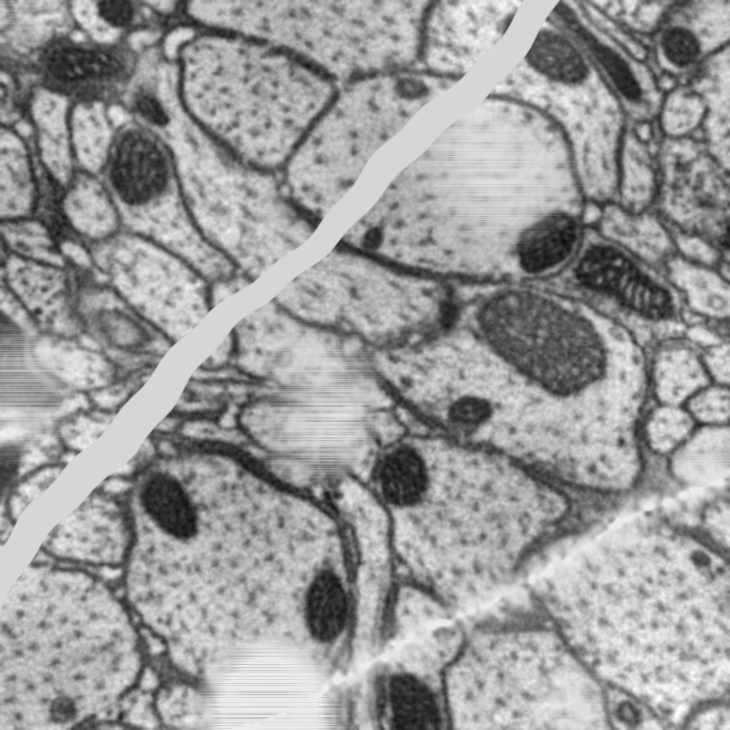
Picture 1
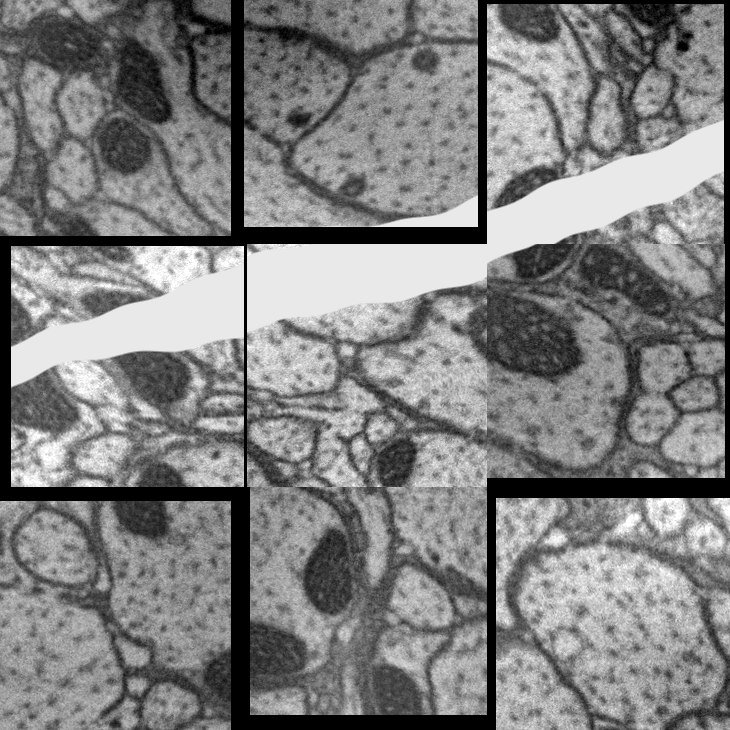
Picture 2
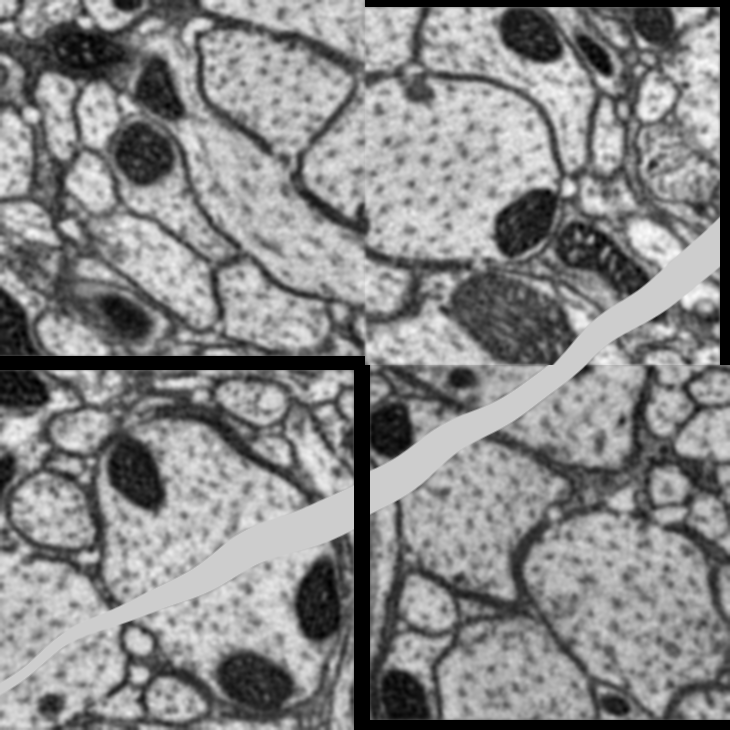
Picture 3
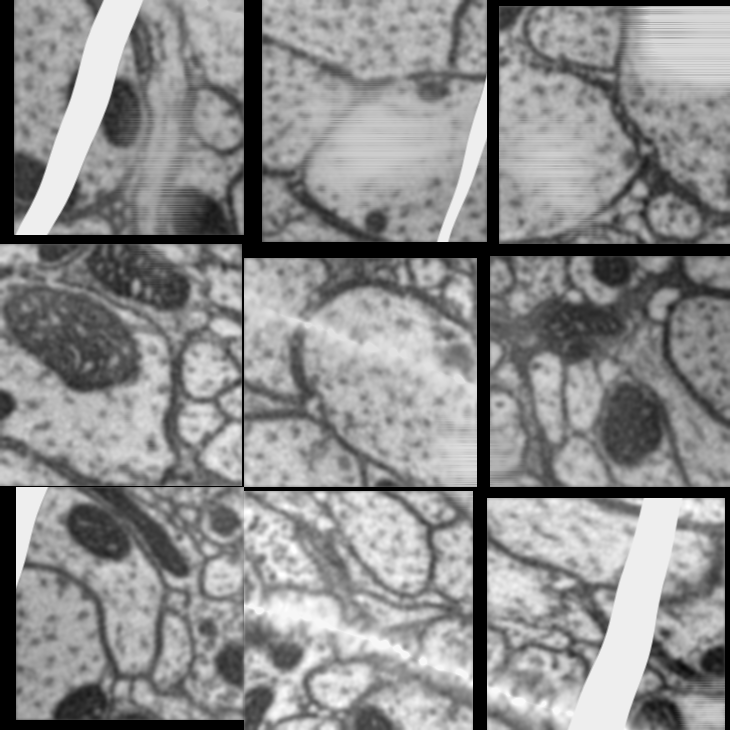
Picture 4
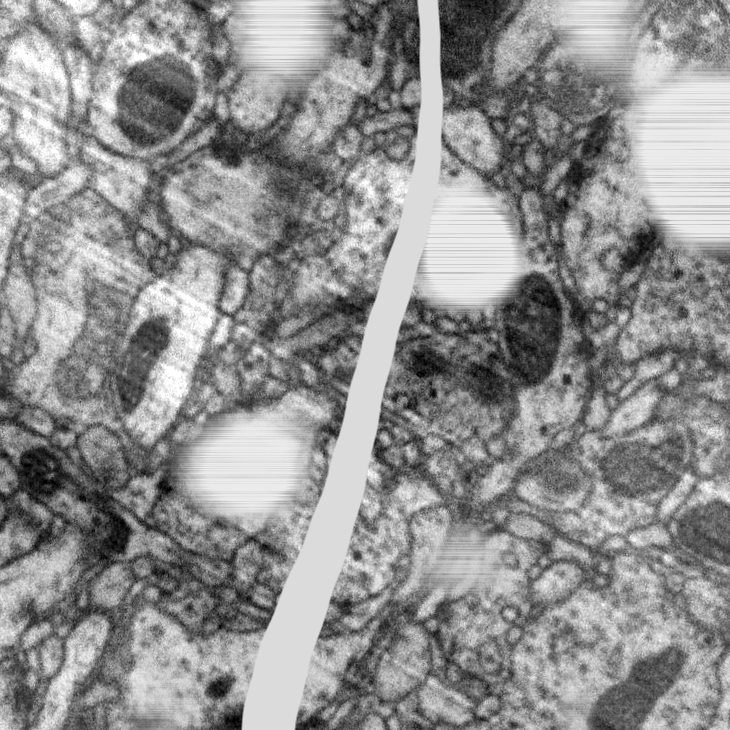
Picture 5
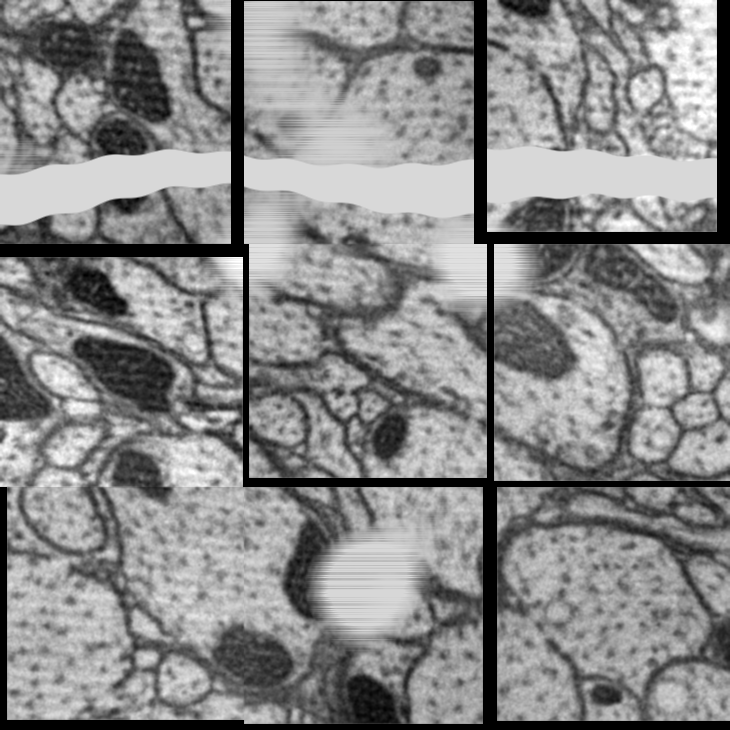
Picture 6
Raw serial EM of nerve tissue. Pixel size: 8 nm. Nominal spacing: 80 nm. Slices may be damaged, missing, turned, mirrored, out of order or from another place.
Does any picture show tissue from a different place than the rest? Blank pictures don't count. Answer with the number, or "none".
5

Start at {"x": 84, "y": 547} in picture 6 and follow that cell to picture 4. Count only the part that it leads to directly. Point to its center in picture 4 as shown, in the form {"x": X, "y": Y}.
{"x": 586, "y": 27}

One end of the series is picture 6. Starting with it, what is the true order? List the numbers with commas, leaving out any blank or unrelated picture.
6, 2, 3, 1, 4

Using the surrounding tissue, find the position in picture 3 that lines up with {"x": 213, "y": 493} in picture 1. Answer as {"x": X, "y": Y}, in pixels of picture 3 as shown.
{"x": 185, "y": 468}

